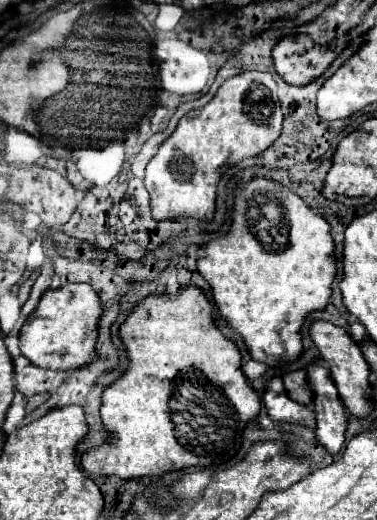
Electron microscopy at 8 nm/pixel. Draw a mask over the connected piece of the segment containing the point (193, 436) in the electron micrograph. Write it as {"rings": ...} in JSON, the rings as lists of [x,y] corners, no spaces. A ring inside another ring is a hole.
{"rings":[[[198,287],[178,291],[176,299],[150,295],[130,313],[120,335],[130,367],[114,385],[104,389],[100,413],[108,439],[82,457],[84,471],[108,477],[116,475],[120,479],[146,479],[188,467],[220,467],[232,461],[240,449],[246,425],[256,421],[260,413],[260,397],[242,373],[242,355],[236,343],[216,329],[212,305],[206,295]]]}

